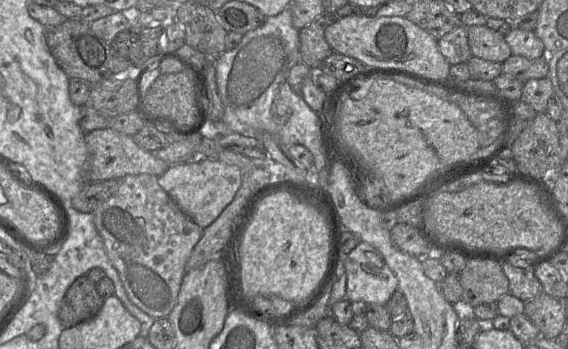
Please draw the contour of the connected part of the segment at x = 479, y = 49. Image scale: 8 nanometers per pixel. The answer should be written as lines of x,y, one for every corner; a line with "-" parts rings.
486,25
466,27
471,55
486,61
503,63
512,53
505,35

